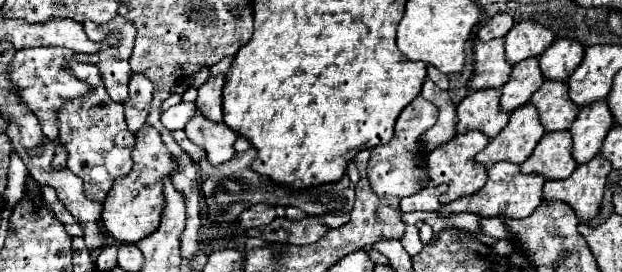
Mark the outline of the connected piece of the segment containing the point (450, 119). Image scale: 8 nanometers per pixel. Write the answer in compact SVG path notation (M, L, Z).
M425 79L423 89L421 89L421 97L431 101L433 105L437 105L437 109L439 109L437 123L429 131L425 131L425 135L423 135L423 149L429 153L435 147L439 147L455 137L457 117L455 117L455 105L453 105L449 93L439 89L431 79Z

